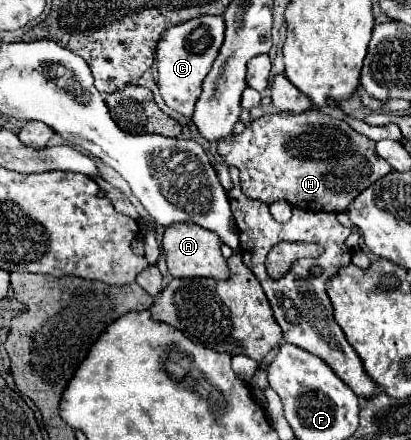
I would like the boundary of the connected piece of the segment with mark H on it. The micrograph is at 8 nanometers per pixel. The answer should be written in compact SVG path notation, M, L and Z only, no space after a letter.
M321 110L303 114L265 114L241 132L219 142L219 154L227 166L239 168L241 190L253 200L273 204L285 200L291 206L315 212L347 212L359 192L391 172L391 166L377 156L373 144L353 142L347 152L337 150L333 124L341 124Z

